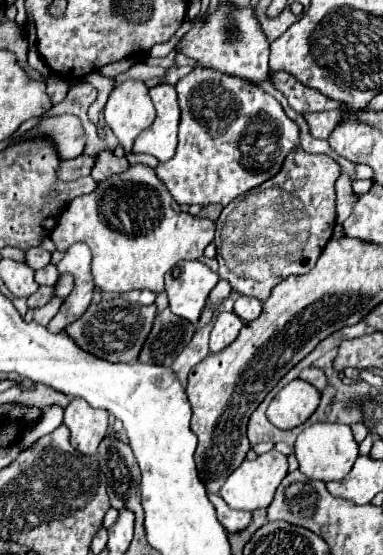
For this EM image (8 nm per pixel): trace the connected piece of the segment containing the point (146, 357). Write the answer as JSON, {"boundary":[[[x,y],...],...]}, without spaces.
{"boundary":[[[168,308],[158,312],[148,340],[140,350],[138,362],[172,366],[176,356],[190,344],[194,336],[194,324],[172,314]]]}

